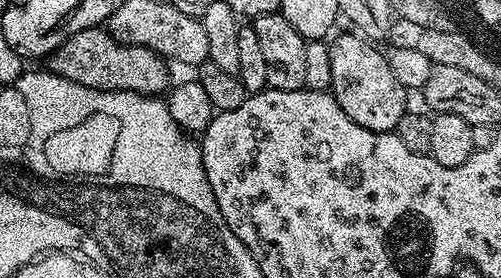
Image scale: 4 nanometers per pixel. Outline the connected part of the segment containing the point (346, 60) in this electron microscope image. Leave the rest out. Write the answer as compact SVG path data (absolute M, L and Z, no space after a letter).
M358 33L342 35L330 43L332 53L332 85L330 91L334 100L364 129L393 132L397 128L402 114L408 110L406 88L396 81L392 74L389 58L377 51L371 40Z

